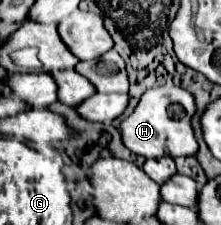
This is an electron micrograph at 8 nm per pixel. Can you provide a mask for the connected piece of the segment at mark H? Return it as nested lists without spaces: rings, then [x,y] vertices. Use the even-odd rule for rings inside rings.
[[[161,85],[161,87],[147,89],[141,95],[135,111],[127,119],[123,119],[119,125],[123,145],[137,155],[153,157],[153,159],[163,157],[163,155],[171,155],[171,157],[195,155],[197,141],[191,127],[193,113],[195,113],[193,95],[185,91],[183,87]]]

